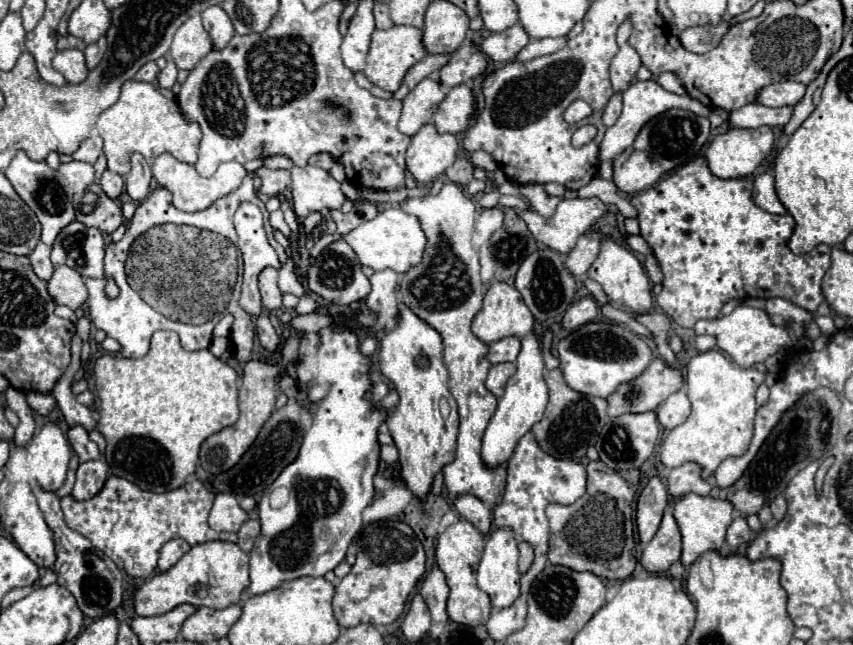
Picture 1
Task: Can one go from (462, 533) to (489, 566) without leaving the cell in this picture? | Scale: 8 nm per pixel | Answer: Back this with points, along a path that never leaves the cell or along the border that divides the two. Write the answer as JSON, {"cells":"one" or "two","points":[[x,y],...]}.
{"cells":"two","points":[[486,536],[484,553],[482,554],[482,559],[478,564],[476,576],[478,588],[486,592],[486,594],[488,594],[493,609]]}

